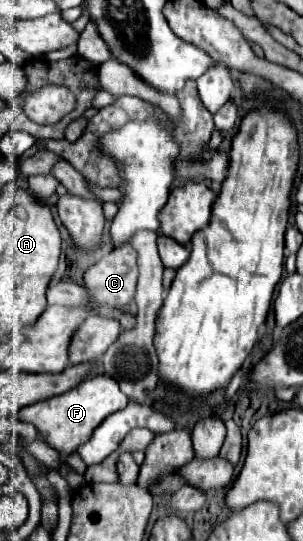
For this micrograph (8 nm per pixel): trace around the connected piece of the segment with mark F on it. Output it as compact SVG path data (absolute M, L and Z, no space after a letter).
M96 375L96 377L88 377L82 383L78 383L74 389L66 391L64 395L28 405L24 409L18 411L18 417L22 421L32 423L38 433L42 435L42 439L54 447L58 453L62 455L70 455L76 451L78 445L86 443L86 439L92 435L92 431L112 413L122 411L128 405L128 397L120 391L118 383L108 377L108 375Z

